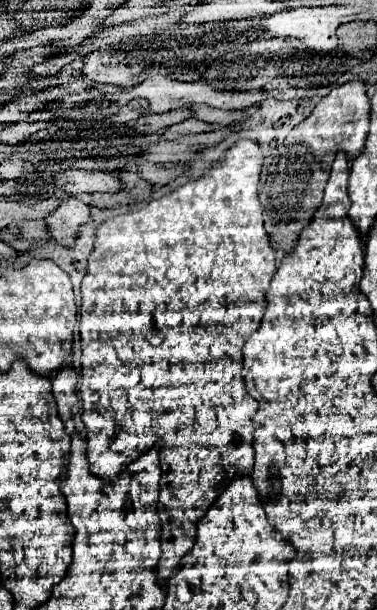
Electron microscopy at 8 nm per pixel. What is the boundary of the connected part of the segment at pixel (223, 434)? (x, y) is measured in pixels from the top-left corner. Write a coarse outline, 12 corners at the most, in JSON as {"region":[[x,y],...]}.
{"region":[[266,156],[96,226],[90,472],[160,440],[164,584],[251,474]]}

